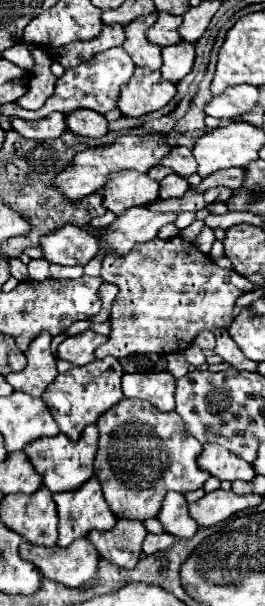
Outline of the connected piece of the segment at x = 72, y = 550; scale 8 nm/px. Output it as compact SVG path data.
M87 538L75 540L67 548L43 548L31 542L21 542L19 554L33 562L45 578L69 588L77 588L93 580L97 574L99 552L95 552L95 546Z

